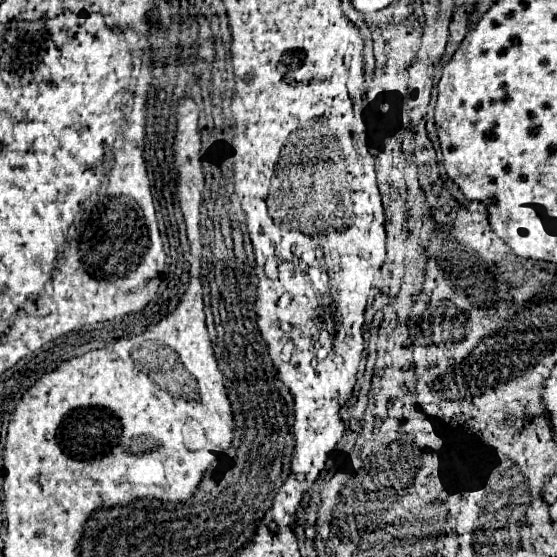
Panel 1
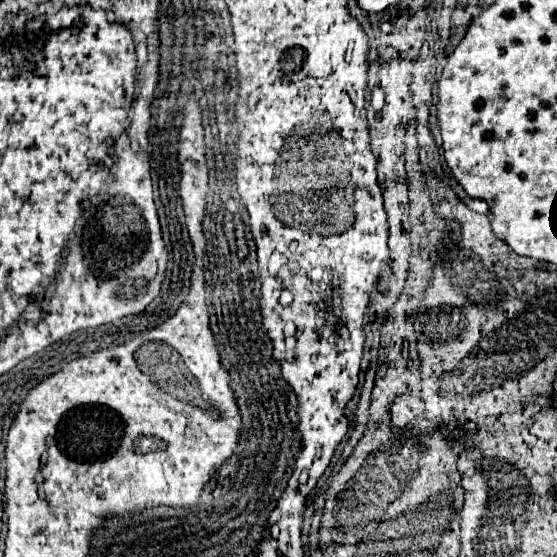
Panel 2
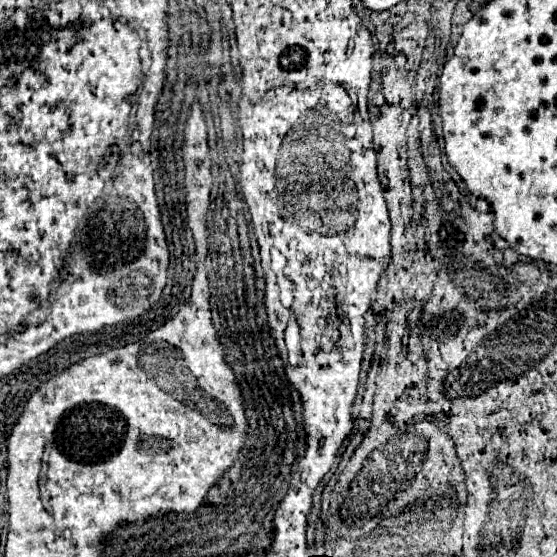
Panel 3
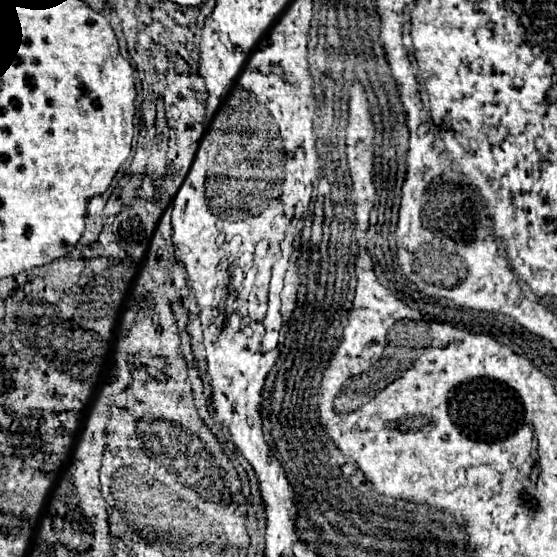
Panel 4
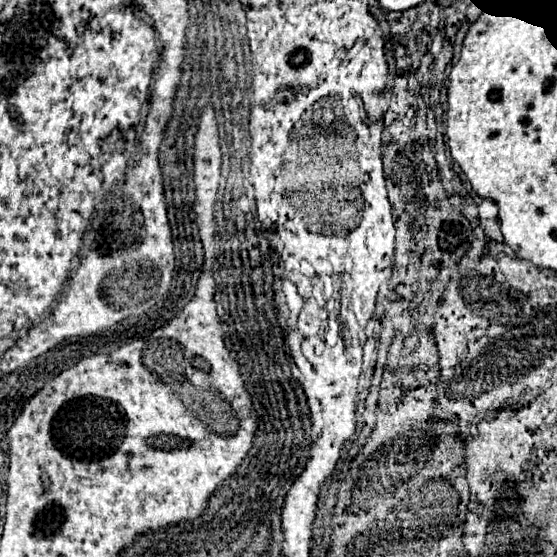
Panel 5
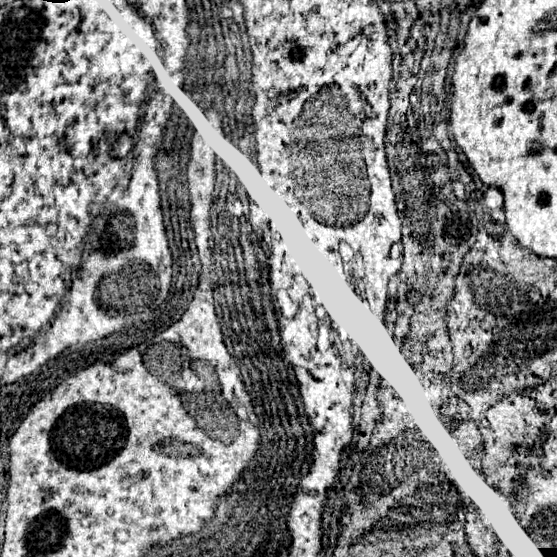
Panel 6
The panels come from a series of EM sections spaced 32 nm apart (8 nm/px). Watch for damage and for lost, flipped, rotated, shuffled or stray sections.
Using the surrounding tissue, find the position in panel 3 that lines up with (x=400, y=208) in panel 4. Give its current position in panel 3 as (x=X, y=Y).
(x=165, y=229)

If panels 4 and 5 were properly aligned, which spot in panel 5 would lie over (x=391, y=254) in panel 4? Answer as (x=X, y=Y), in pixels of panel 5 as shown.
(x=176, y=273)

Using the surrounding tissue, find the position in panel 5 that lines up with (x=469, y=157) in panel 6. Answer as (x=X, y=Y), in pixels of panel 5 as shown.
(x=465, y=167)

